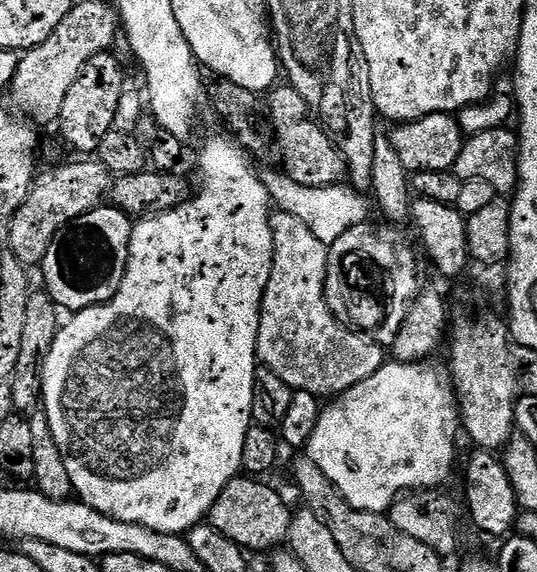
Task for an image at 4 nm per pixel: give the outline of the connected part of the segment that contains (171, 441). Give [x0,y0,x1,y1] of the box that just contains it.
[42,136,274,536]

